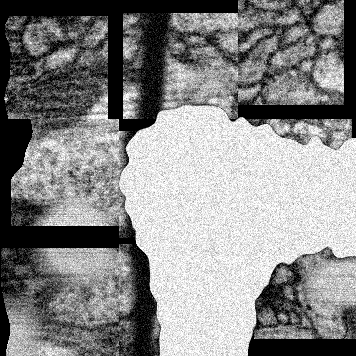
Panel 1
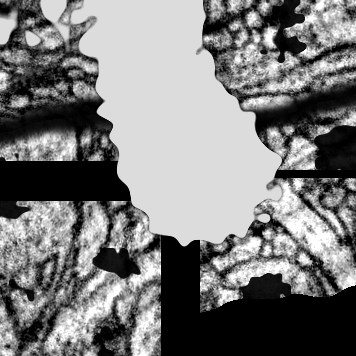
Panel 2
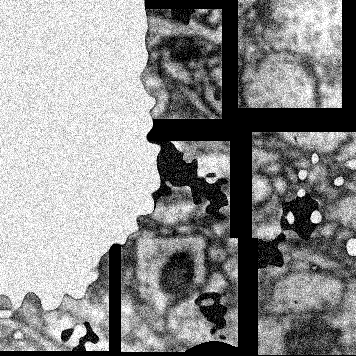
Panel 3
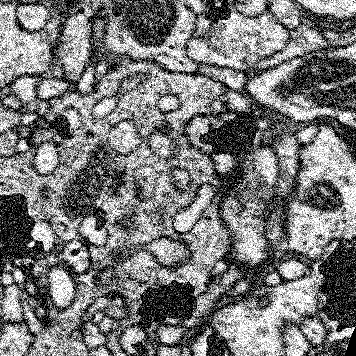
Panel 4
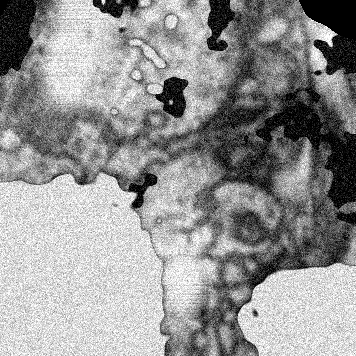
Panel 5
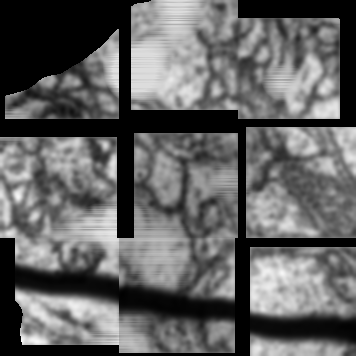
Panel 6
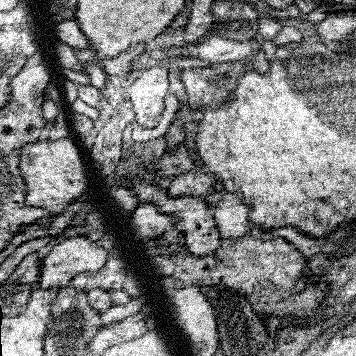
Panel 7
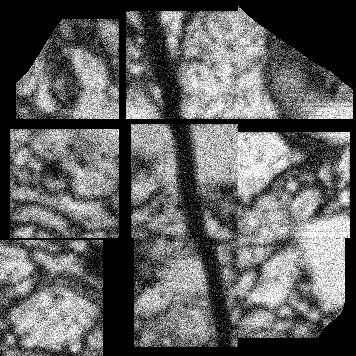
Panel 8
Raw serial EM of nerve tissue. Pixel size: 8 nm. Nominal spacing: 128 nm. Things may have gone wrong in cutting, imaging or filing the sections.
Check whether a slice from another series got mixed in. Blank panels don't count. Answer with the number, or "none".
4

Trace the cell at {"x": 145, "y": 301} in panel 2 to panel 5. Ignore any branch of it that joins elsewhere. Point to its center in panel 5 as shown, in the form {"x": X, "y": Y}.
{"x": 250, "y": 216}

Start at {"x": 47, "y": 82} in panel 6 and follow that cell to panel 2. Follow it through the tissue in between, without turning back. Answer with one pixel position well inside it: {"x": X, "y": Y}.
{"x": 304, "y": 157}

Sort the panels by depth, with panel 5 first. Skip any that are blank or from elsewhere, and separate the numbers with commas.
5, 6, 3, 7, 1, 8, 2

